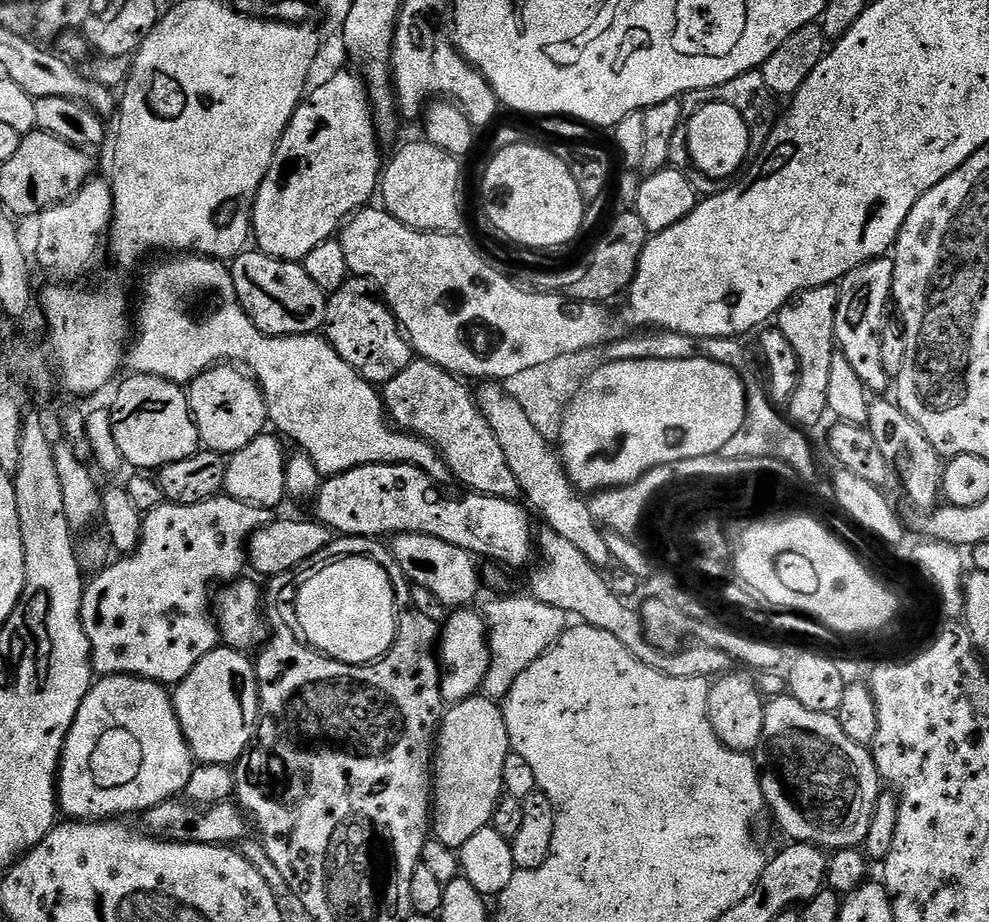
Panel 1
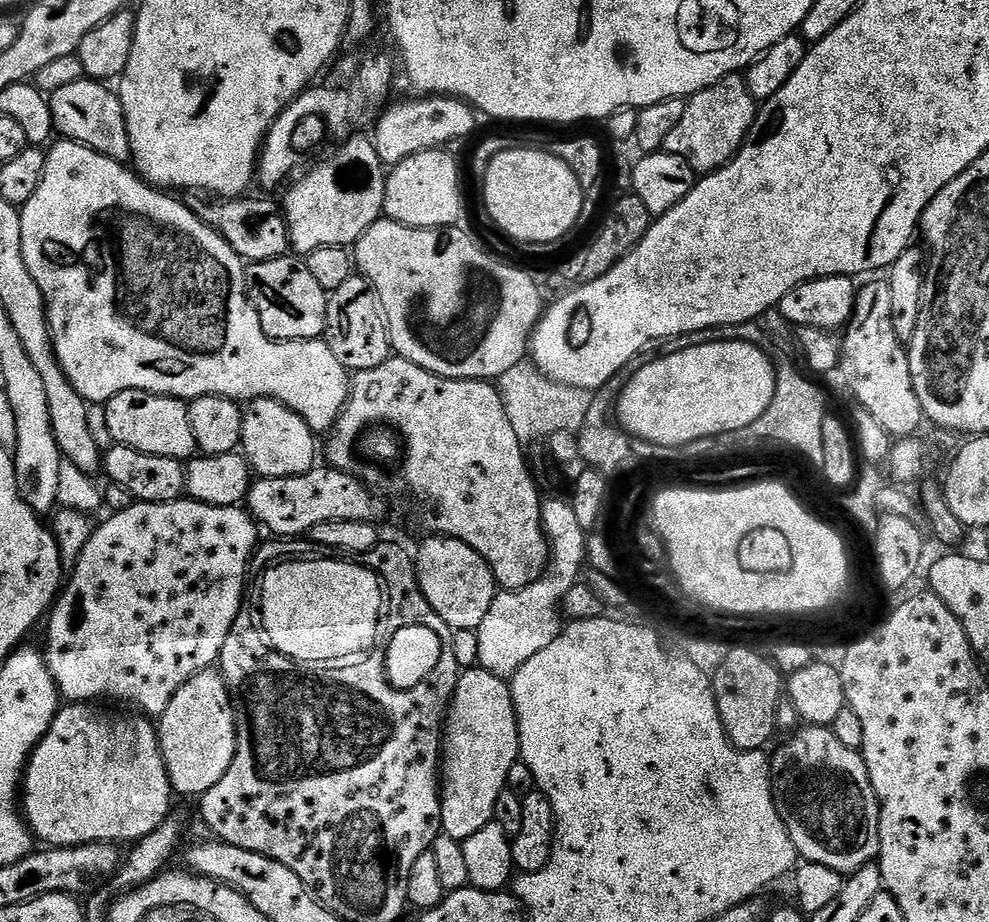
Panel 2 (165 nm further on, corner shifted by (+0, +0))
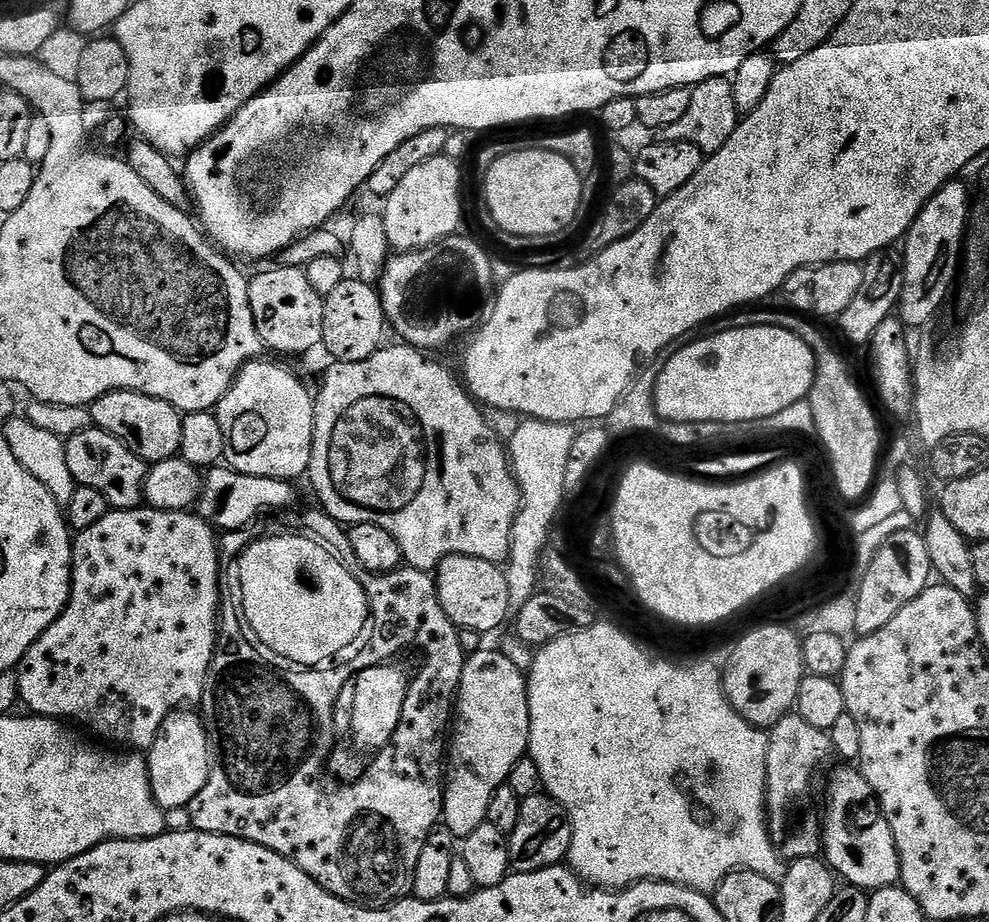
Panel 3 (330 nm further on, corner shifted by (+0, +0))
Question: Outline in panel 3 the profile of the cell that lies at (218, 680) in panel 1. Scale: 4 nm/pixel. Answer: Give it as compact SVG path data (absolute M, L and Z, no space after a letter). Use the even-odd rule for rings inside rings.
M192 710L171 712L162 722L151 748L147 749L146 759L150 786L157 804L165 810L187 809L188 803L198 795L202 786L206 786L214 759L203 719Z

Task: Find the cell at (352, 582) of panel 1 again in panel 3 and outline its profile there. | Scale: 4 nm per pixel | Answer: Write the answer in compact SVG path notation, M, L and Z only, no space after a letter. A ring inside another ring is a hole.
M260 540L256 543L256 547L252 548L244 557L243 579L247 614L256 631L260 632L263 640L276 649L276 652L283 653L284 656L291 656L294 660L304 661L304 664L310 665L311 668L318 660L330 656L332 652L336 652L336 649L343 648L344 644L352 640L353 636L360 631L364 616L368 612L368 595L362 590L362 586L354 578L354 574L350 574L350 570L346 570L346 566L342 566L342 562L337 556L333 556L327 547L316 548L316 544L308 544L308 540L268 540L268 544L263 544Z

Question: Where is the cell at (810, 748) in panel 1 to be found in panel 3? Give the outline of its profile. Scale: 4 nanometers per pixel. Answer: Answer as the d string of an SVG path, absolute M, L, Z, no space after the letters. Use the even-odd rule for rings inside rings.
M840 766L840 767L844 767L844 768L834 769L832 772L832 777L830 777L828 780L828 812L826 808L826 815L823 817L823 820L822 820L822 827L824 829L824 839L822 841L823 859L826 861L828 867L831 868L832 871L836 873L837 877L839 877L841 881L847 882L853 888L862 888L865 890L875 890L877 888L890 888L890 887L899 885L900 884L900 859L898 858L898 850L896 849L896 843L894 842L894 834L890 830L890 822L886 822L886 818L884 817L883 812L881 812L880 810L880 798L879 796L877 796L876 791L874 791L872 787L870 786L870 782L866 782L866 778L864 777L864 775L861 774L859 767L856 767L856 766Z

